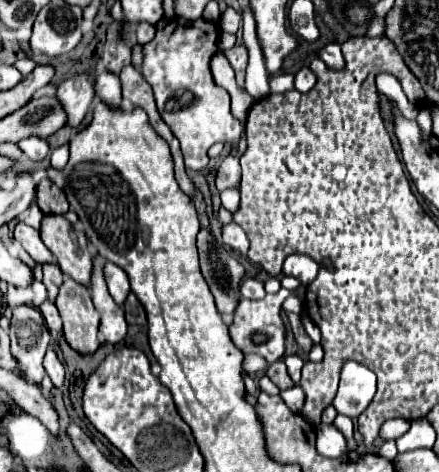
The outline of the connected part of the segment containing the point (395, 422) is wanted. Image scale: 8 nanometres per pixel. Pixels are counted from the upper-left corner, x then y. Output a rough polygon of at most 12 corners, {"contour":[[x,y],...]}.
{"contour":[[403,418],[386,420],[379,436],[395,440],[406,433],[411,421]]}

